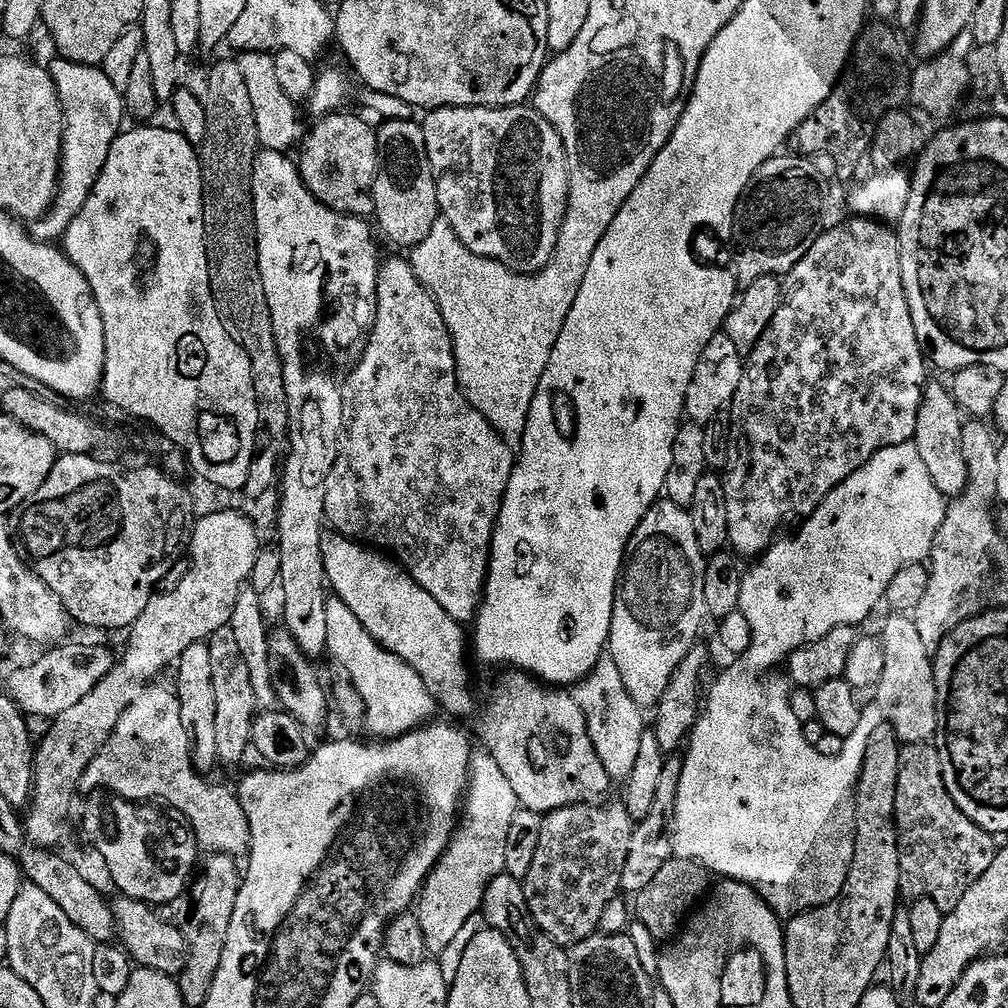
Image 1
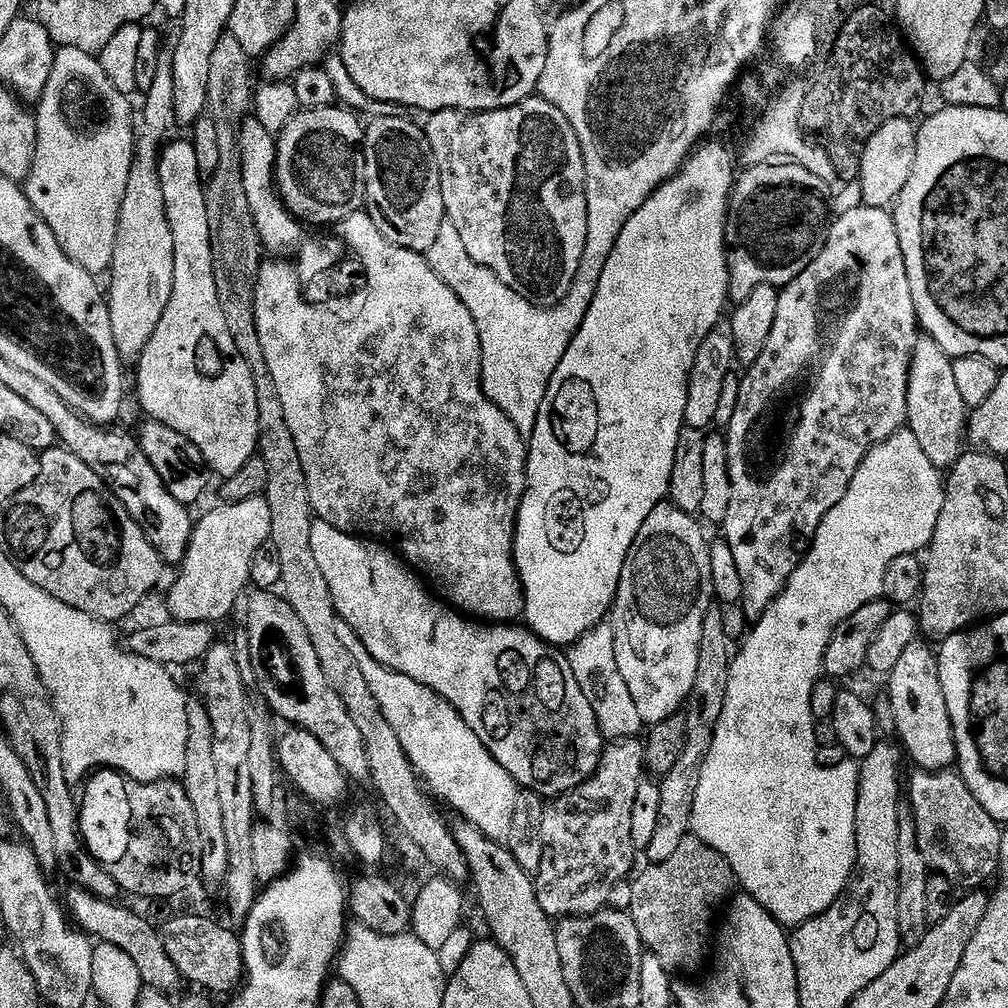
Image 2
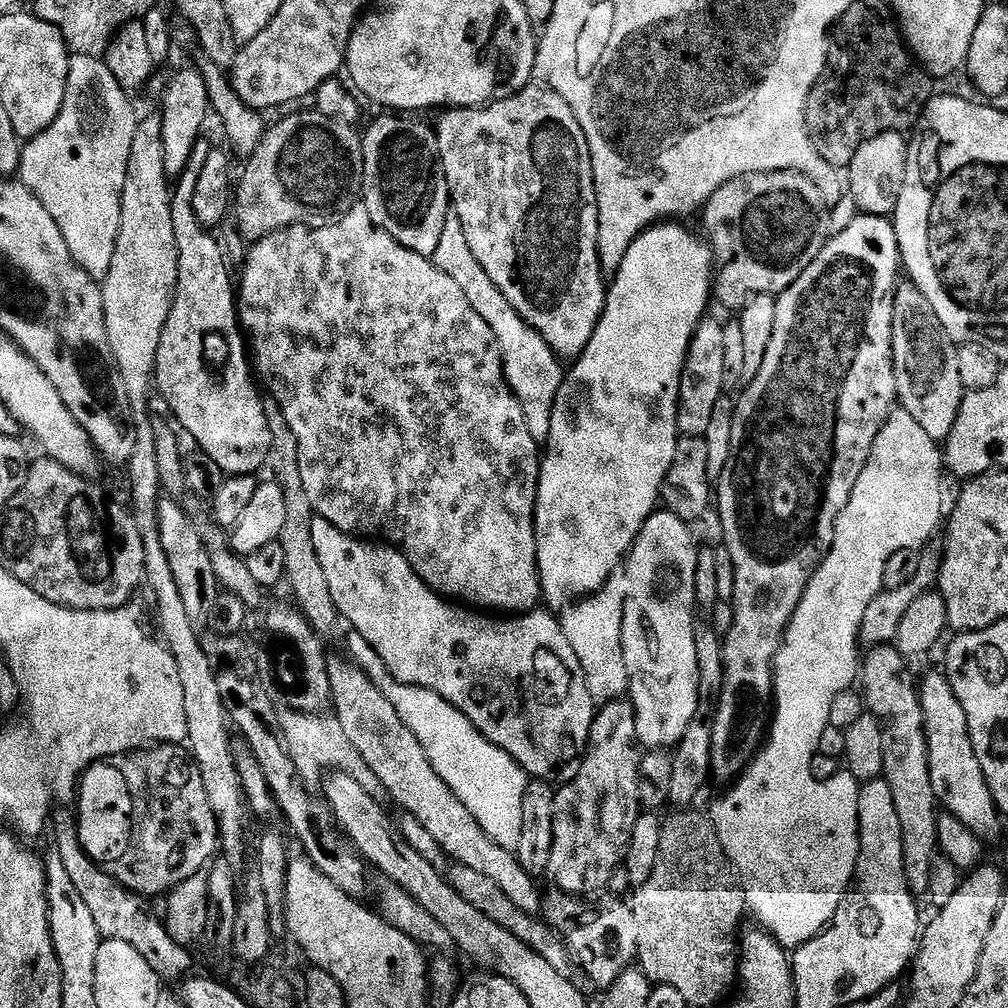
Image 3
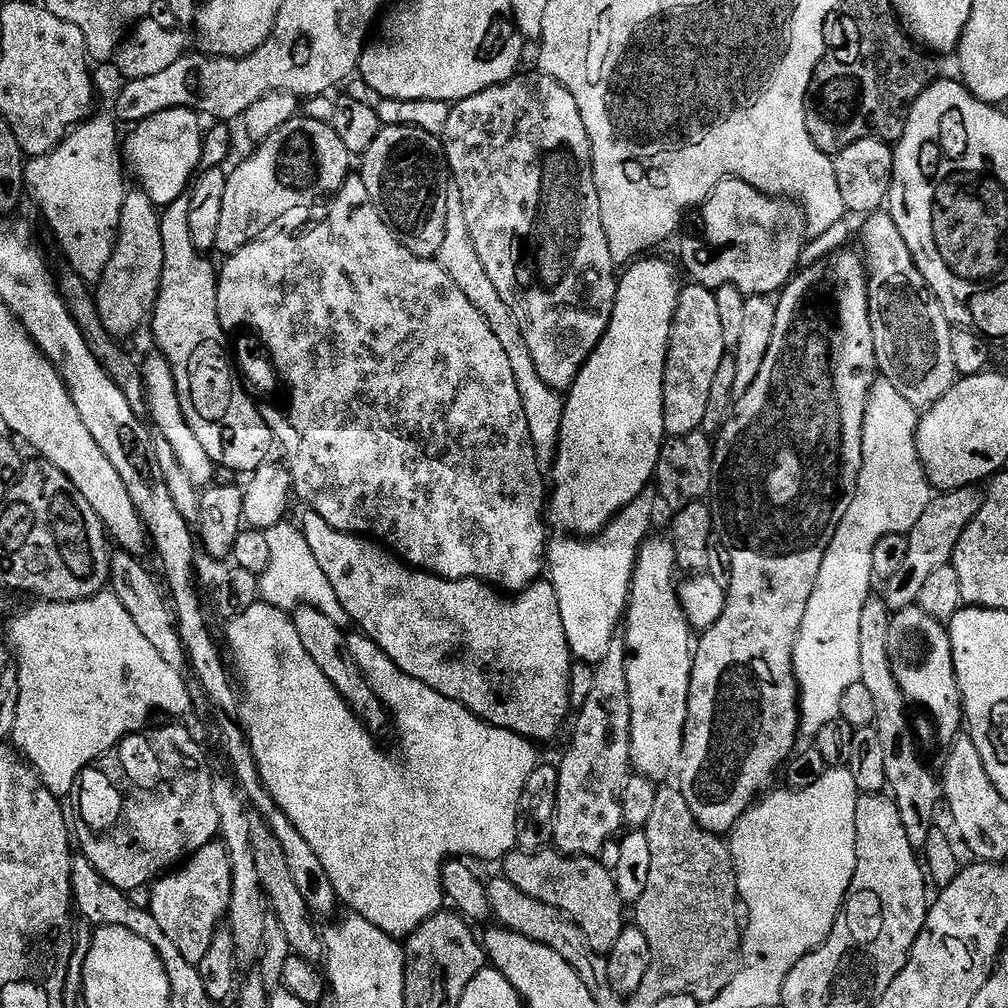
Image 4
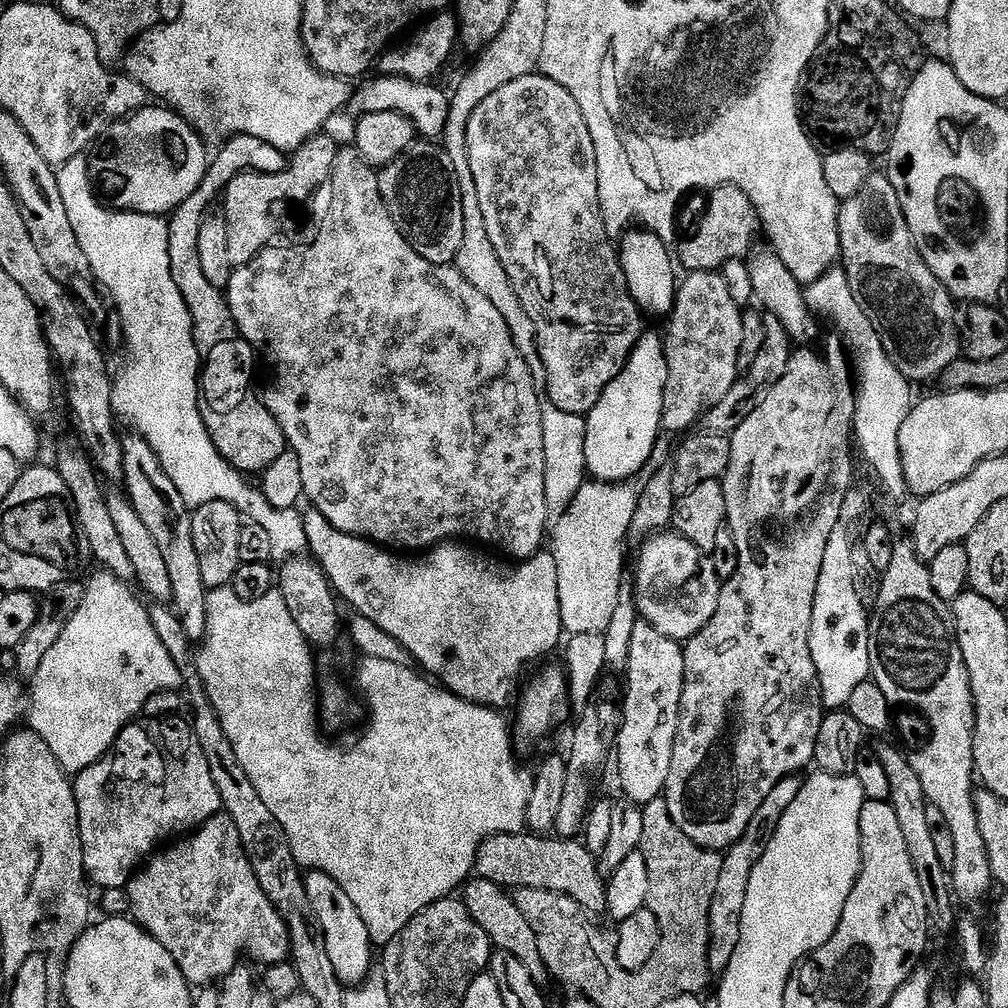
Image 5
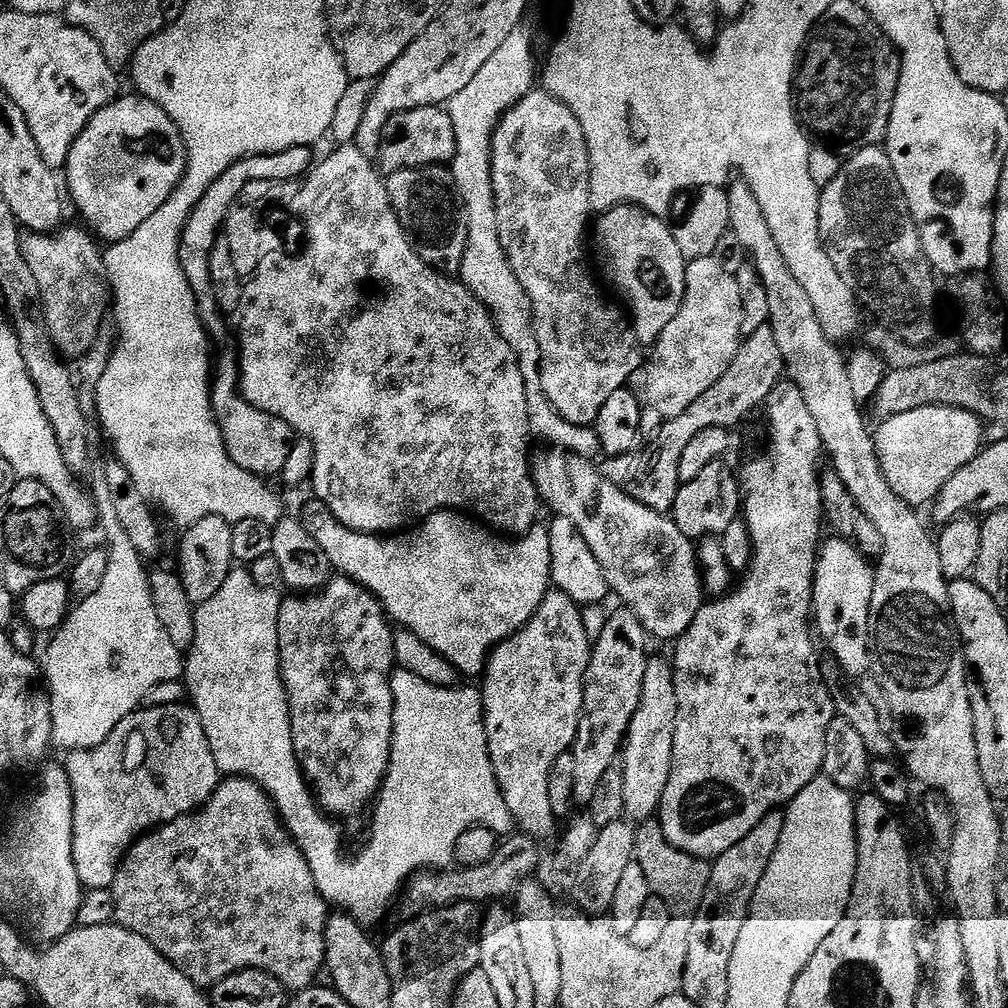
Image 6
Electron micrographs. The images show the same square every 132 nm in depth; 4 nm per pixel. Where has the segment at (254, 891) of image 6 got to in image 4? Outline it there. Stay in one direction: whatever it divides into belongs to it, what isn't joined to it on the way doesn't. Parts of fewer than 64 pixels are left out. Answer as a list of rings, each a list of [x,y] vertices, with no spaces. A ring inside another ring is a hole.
[[[220,842],[202,846],[193,856],[188,857],[183,866],[159,877],[150,889],[150,911],[154,922],[158,922],[158,926],[162,926],[162,934],[166,934],[166,938],[170,938],[170,942],[174,942],[175,948],[182,953],[182,958],[186,958],[186,962],[194,965],[200,964],[207,950],[210,949],[212,936],[215,935],[218,925],[227,917],[228,907],[230,906],[232,857],[229,856],[227,847]]]

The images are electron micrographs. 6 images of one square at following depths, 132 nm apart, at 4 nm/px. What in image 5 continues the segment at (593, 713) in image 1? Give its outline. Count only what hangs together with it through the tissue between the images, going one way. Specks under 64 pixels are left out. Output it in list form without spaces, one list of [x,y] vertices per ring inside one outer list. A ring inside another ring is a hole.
[[[636,478],[627,482],[585,482],[572,505],[559,513],[560,521],[557,524],[555,521],[551,529],[550,551],[558,562],[558,602],[568,636],[602,634],[610,626],[610,618],[614,618],[614,609],[622,595],[620,587],[624,584],[624,543],[630,540],[641,487]]]

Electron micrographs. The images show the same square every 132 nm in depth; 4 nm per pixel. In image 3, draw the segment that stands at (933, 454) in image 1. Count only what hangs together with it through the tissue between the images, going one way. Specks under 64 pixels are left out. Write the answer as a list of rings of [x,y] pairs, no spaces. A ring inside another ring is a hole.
[[[911,282],[897,283],[892,322],[896,399],[899,407],[905,408],[910,418],[938,442],[947,440],[966,395],[958,362],[957,345],[946,334],[942,322],[938,322],[938,314],[934,314],[934,306],[930,306],[926,294]]]

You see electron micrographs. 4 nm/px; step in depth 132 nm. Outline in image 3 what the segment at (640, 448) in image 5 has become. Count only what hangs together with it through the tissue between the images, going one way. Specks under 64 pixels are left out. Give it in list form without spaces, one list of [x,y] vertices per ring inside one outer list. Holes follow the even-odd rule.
[[[657,222],[640,233],[639,238],[626,250],[626,256],[622,258],[618,270],[607,285],[604,313],[600,316],[594,334],[588,345],[580,351],[579,356],[575,357],[573,364],[576,365],[565,371],[564,380],[560,383],[560,389],[554,398],[554,406],[550,414],[550,432],[542,448],[540,481],[536,491],[536,565],[540,571],[542,600],[549,609],[563,609],[599,591],[607,583],[608,577],[621,567],[622,558],[627,557],[642,526],[652,517],[653,512],[657,511],[664,479],[674,460],[678,439],[676,409],[680,403],[680,375],[684,369],[692,335],[701,320],[705,319],[707,312],[704,311],[708,308],[708,296],[710,300],[710,293],[714,288],[712,249],[699,235],[696,237],[690,229],[683,228],[680,224],[683,223]]]

